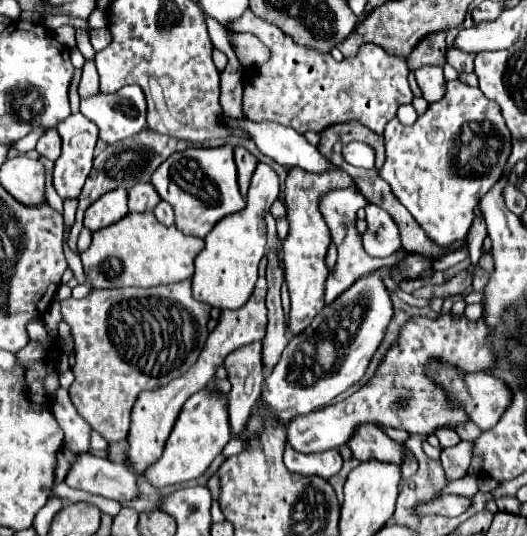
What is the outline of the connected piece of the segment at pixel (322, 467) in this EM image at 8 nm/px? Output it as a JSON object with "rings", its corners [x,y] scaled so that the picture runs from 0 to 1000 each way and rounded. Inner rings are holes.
{"rings":[[[548,828],[541,832],[541,869],[575,888],[609,888],[609,892],[628,892],[647,877],[651,854],[643,840],[617,840],[617,843],[598,843],[598,847],[571,847],[556,840]]]}

